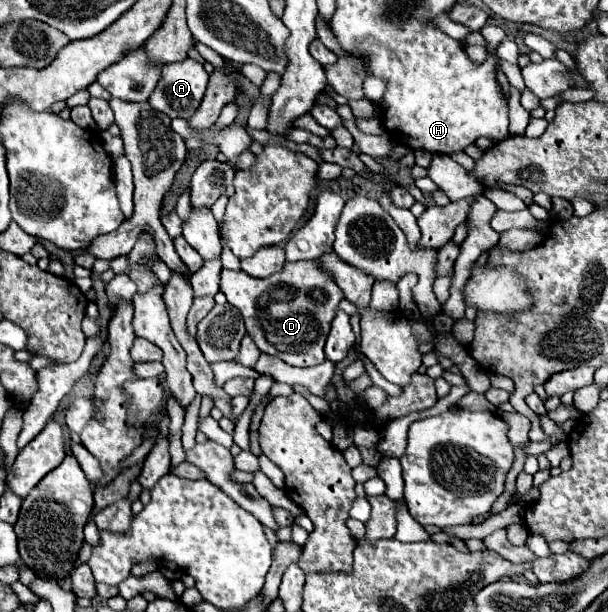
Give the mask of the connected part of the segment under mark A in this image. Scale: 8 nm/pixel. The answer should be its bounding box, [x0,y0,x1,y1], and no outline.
[149,59,209,117]

